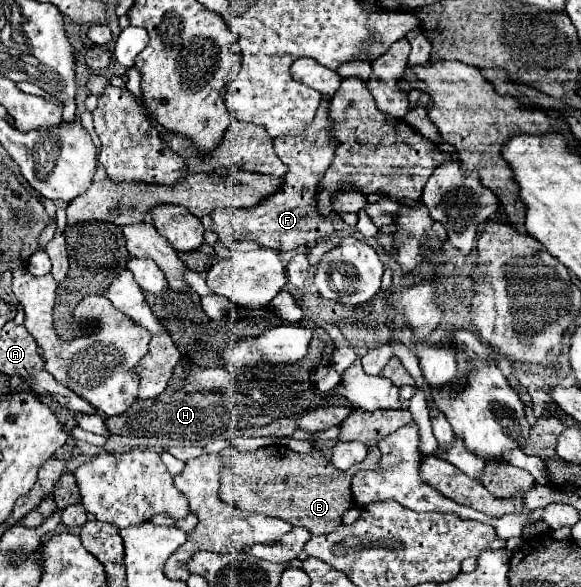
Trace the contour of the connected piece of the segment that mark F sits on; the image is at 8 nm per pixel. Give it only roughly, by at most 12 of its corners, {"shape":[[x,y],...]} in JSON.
{"shape":[[329,102],[301,134],[273,138],[289,168],[249,208],[217,208],[209,230],[289,252],[333,234],[315,206],[333,158]]}

